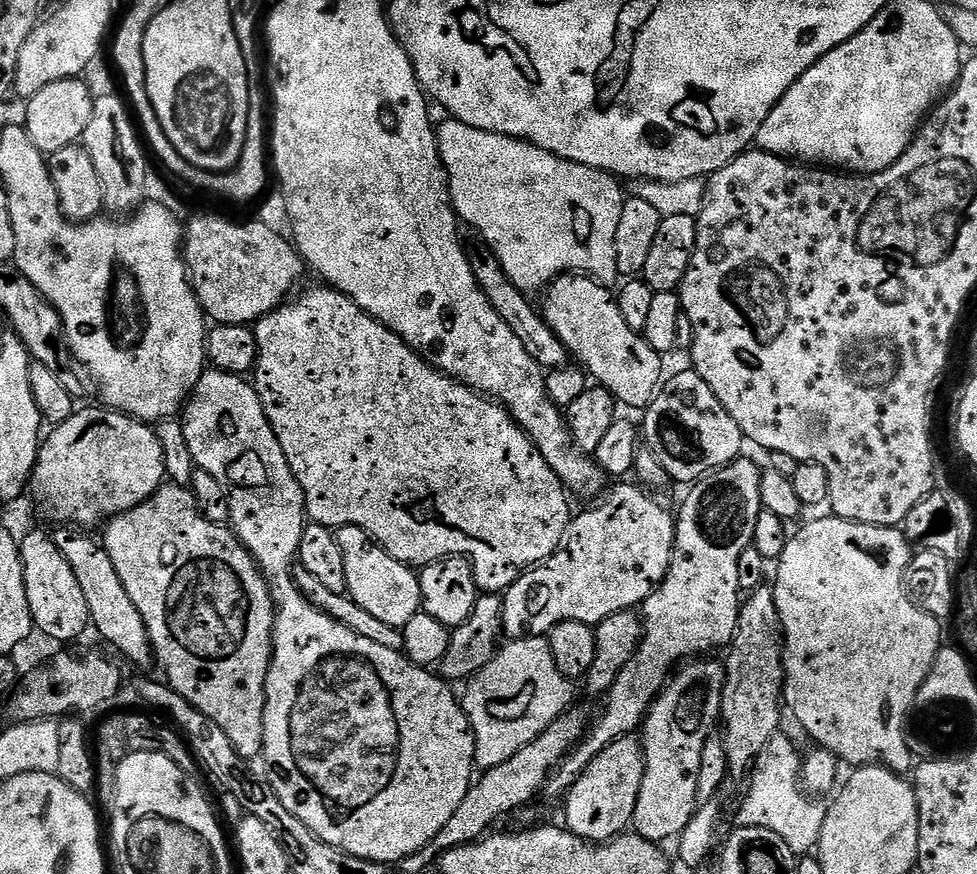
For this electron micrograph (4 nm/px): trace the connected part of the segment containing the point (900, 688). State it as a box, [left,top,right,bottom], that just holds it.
[771,514,941,773]

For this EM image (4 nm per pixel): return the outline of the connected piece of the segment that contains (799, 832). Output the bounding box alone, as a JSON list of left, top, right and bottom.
[735,734,826,854]

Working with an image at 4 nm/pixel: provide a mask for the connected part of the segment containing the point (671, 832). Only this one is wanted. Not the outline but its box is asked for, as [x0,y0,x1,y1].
[631,658,724,842]

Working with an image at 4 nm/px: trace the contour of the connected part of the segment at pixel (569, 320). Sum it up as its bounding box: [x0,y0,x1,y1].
[542,274,665,409]

